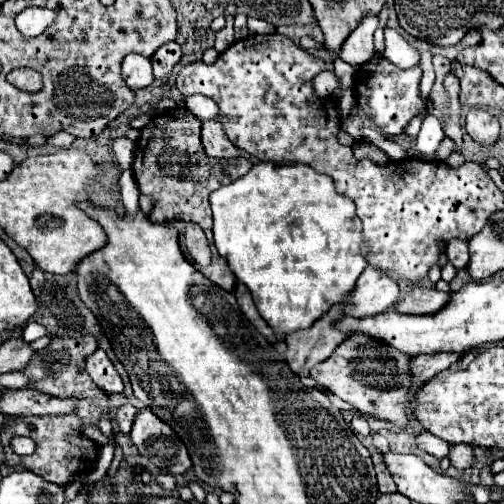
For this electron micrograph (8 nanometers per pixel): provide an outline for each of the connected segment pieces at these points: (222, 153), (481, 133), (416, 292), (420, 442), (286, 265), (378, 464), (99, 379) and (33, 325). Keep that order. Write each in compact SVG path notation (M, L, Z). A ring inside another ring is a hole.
M218 120L202 122L202 146L210 158L236 158L238 148L228 140Z
M472 108L466 116L466 124L464 124L466 132L470 134L470 138L482 146L494 146L498 142L498 134L500 134L500 124L498 120L488 114L484 108Z
M412 288L394 306L400 314L434 314L446 306L450 294L438 292L436 288Z
M428 431L417 436L415 442L420 450L430 455L434 455L439 460L446 457L449 453L448 443Z
M258 162L246 176L212 192L209 202L220 256L228 260L236 278L248 286L260 316L280 334L310 328L314 320L354 290L358 276L368 266L362 254L362 222L356 216L354 202L336 192L328 174L320 174L306 164Z
M376 452L372 454L372 460L374 460L374 469L376 472L376 478L378 478L378 490L380 494L392 494L392 492L398 492L396 490L396 484L386 468L386 464L382 464L382 454Z
M98 348L94 354L90 354L90 358L86 360L86 372L94 380L94 384L108 394L120 394L124 390L124 384L118 376L114 364L108 360L108 356L102 348Z
M28 322L22 331L22 339L27 342L34 342L35 340L47 334L46 328L36 322Z

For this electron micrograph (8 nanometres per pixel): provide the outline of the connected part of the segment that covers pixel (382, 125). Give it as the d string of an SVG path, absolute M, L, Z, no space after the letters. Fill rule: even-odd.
M374 56L370 62L362 64L356 76L356 104L358 108L388 136L396 136L402 134L404 128L408 126L408 122L420 112L424 110L424 102L418 94L418 84L422 78L422 70L420 68L408 68L402 70L398 66L394 66L392 62L388 62L382 56Z

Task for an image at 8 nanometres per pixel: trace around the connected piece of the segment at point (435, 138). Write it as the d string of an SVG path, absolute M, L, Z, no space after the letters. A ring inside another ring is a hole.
M426 116L424 124L420 128L420 134L416 138L416 148L420 152L420 158L434 160L434 152L436 152L438 144L442 142L442 138L444 138L444 132L442 132L440 122L434 116Z

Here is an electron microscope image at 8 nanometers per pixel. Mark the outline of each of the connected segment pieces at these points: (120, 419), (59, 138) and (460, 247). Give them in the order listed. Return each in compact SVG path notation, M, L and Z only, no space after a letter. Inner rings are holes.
M124 404L124 406L118 410L118 414L116 414L116 422L118 422L118 426L120 426L120 430L122 430L124 434L130 432L136 414L138 414L138 408L134 408L132 404Z
M58 132L53 137L48 137L47 143L54 146L69 148L72 142L74 142L74 139L75 137L71 134L66 132Z
M458 238L450 240L450 242L448 242L448 248L446 248L446 256L448 256L448 260L450 260L450 264L452 264L454 268L464 270L466 264L468 264L468 260L470 260L468 244L466 244L464 240L458 240Z

